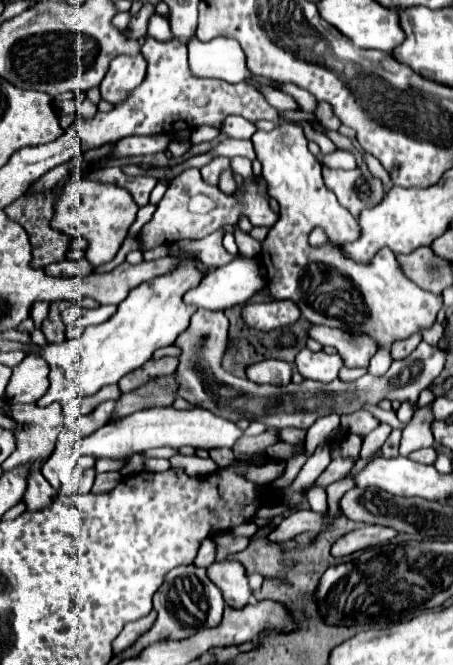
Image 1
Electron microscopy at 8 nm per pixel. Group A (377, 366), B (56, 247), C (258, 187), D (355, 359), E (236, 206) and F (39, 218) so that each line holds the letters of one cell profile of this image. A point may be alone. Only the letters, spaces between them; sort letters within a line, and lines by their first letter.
A
B F
C E
D

